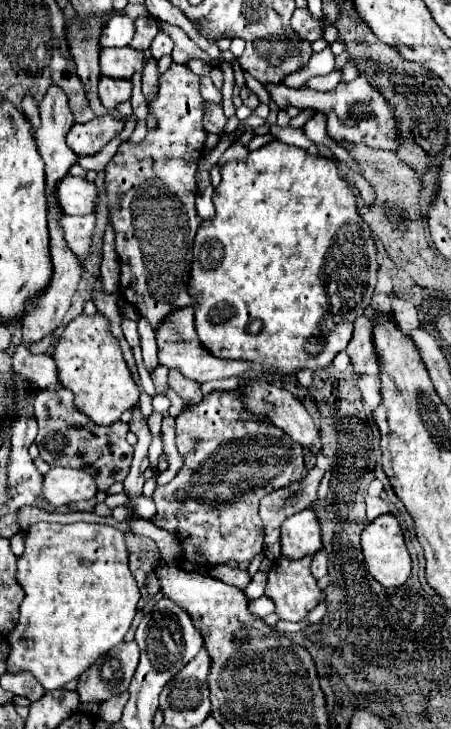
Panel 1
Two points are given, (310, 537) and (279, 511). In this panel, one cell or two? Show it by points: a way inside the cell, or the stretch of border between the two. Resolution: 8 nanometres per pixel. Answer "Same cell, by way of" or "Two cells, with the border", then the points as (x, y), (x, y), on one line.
Two cells, with the border (282, 557), (280, 544), (281, 525), (290, 516), (293, 516), (298, 512), (302, 512), (302, 510), (314, 508)

